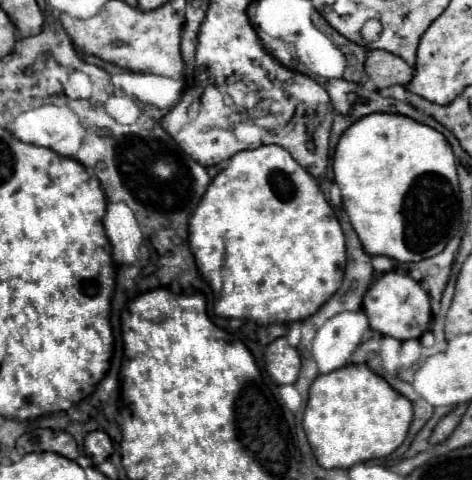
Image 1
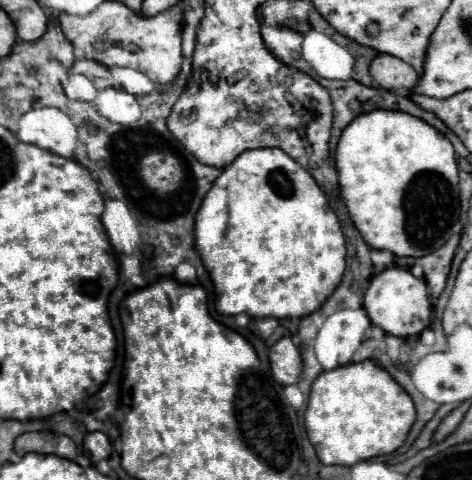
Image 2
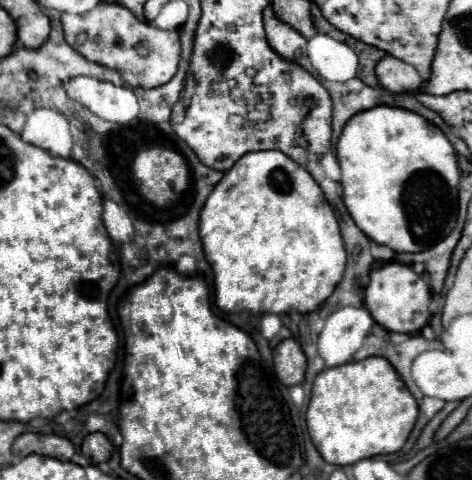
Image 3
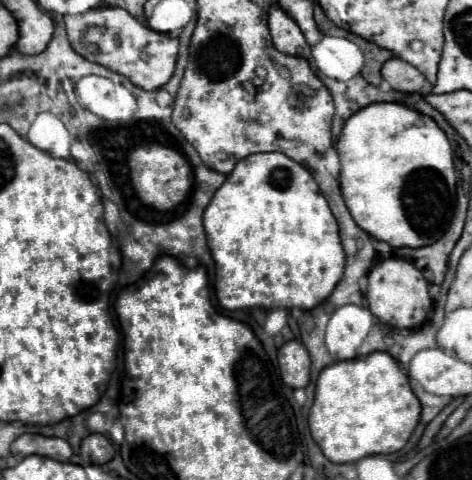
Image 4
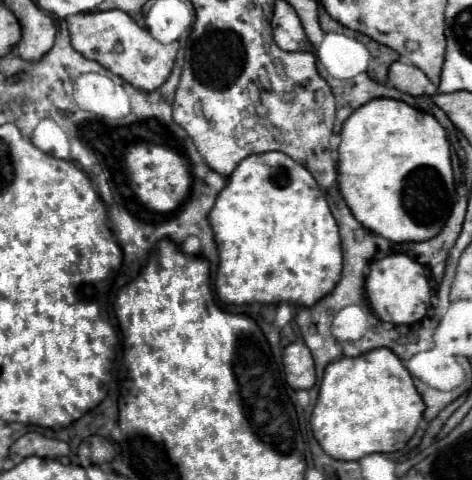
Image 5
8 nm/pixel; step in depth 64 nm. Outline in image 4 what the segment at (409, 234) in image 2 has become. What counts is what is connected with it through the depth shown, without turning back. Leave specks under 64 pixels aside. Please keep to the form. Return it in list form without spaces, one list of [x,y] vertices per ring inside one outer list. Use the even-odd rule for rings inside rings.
[[[396,102],[370,104],[368,108],[362,108],[360,112],[352,114],[346,120],[346,124],[342,128],[342,134],[338,138],[336,150],[338,150],[340,164],[342,164],[342,170],[340,170],[340,188],[342,188],[344,202],[346,202],[348,210],[350,210],[354,222],[364,232],[368,232],[372,238],[382,240],[382,242],[388,242],[392,248],[422,248],[422,246],[434,244],[448,230],[450,220],[452,220],[454,210],[456,210],[456,168],[454,168],[454,152],[452,152],[452,146],[450,146],[446,134],[438,128],[438,124],[432,118],[428,118],[428,116],[416,112],[416,110],[410,110],[404,104],[396,104]]]

